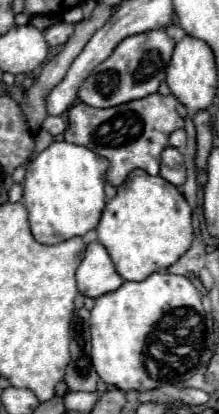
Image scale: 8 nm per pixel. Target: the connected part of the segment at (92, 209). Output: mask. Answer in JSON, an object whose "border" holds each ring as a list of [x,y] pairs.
{"border":[[[64,140],[52,142],[44,152],[34,156],[26,168],[24,180],[24,204],[30,216],[32,236],[40,244],[48,244],[48,236],[68,240],[72,236],[84,236],[88,230],[96,228],[106,206],[106,172],[106,158],[100,158],[86,146],[76,146]]]}

